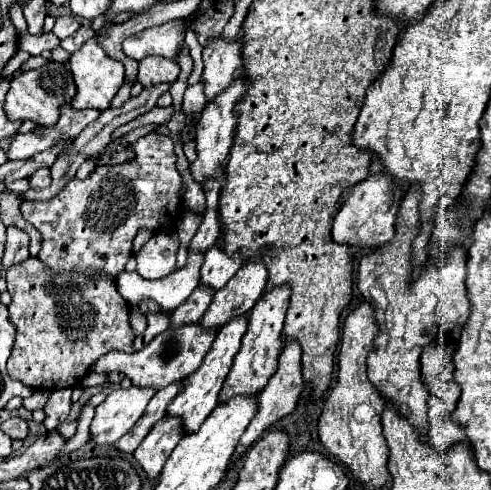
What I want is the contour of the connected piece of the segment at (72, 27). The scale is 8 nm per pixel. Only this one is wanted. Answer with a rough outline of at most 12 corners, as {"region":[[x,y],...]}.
{"region":[[61,16],[52,32],[65,39],[73,35],[80,23],[74,16]]}

